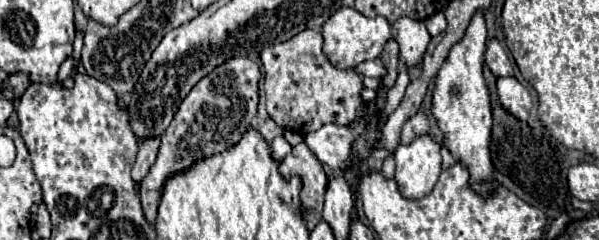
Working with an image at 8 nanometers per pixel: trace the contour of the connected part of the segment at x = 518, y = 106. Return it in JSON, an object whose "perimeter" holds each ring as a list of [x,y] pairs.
{"perimeter":[[[499,78],[497,92],[499,92],[499,100],[507,112],[511,112],[519,120],[529,118],[531,96],[529,96],[527,88],[517,82],[517,78]]]}

